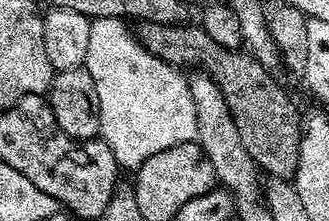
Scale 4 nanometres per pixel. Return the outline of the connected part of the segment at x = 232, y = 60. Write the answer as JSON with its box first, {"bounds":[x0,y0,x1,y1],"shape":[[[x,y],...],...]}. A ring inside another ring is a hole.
{"bounds":[136,22,304,180],"shape":[[[139,22],[136,27],[136,38],[153,55],[160,57],[165,63],[170,63],[173,67],[177,69],[194,67],[190,69],[201,69],[205,74],[210,75],[212,81],[216,81],[216,85],[224,93],[224,101],[232,113],[232,121],[236,123],[236,130],[240,133],[240,141],[246,145],[248,153],[254,158],[254,164],[267,176],[293,180],[298,168],[298,154],[300,153],[300,141],[304,130],[304,119],[301,114],[298,116],[298,111],[294,108],[293,101],[286,96],[285,89],[270,76],[273,74],[253,55],[242,49],[237,51],[224,49],[220,45],[216,45],[216,41],[212,41],[212,37],[208,37],[208,33],[204,33],[201,25],[190,26]]]}

